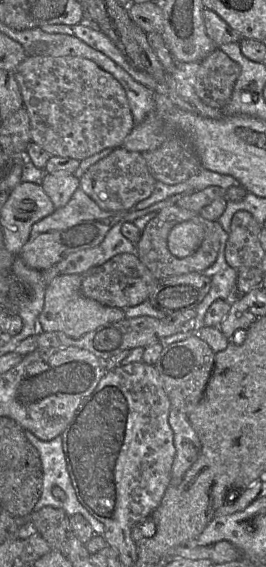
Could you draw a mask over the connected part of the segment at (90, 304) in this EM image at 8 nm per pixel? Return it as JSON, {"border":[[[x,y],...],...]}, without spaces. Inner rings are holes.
{"border":[[[78,274],[59,275],[47,286],[45,304],[38,318],[38,330],[61,331],[72,338],[80,338],[96,328],[126,318],[120,308],[108,307],[86,298],[81,292],[82,277]]]}

